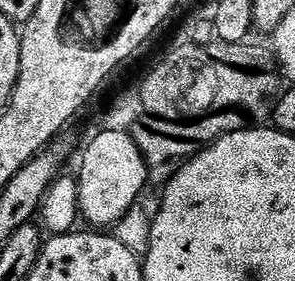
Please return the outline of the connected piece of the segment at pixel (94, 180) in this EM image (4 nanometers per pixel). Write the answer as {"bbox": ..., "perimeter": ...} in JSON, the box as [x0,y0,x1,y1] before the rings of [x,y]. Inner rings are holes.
{"bbox":[77,131,149,228],"perimeter":[[[98,131],[96,137],[88,144],[83,152],[81,170],[77,172],[80,184],[80,208],[82,219],[95,225],[95,228],[109,228],[121,219],[126,211],[132,209],[138,202],[137,196],[143,188],[148,187],[149,176],[146,160],[142,156],[130,131],[105,132]]]}

